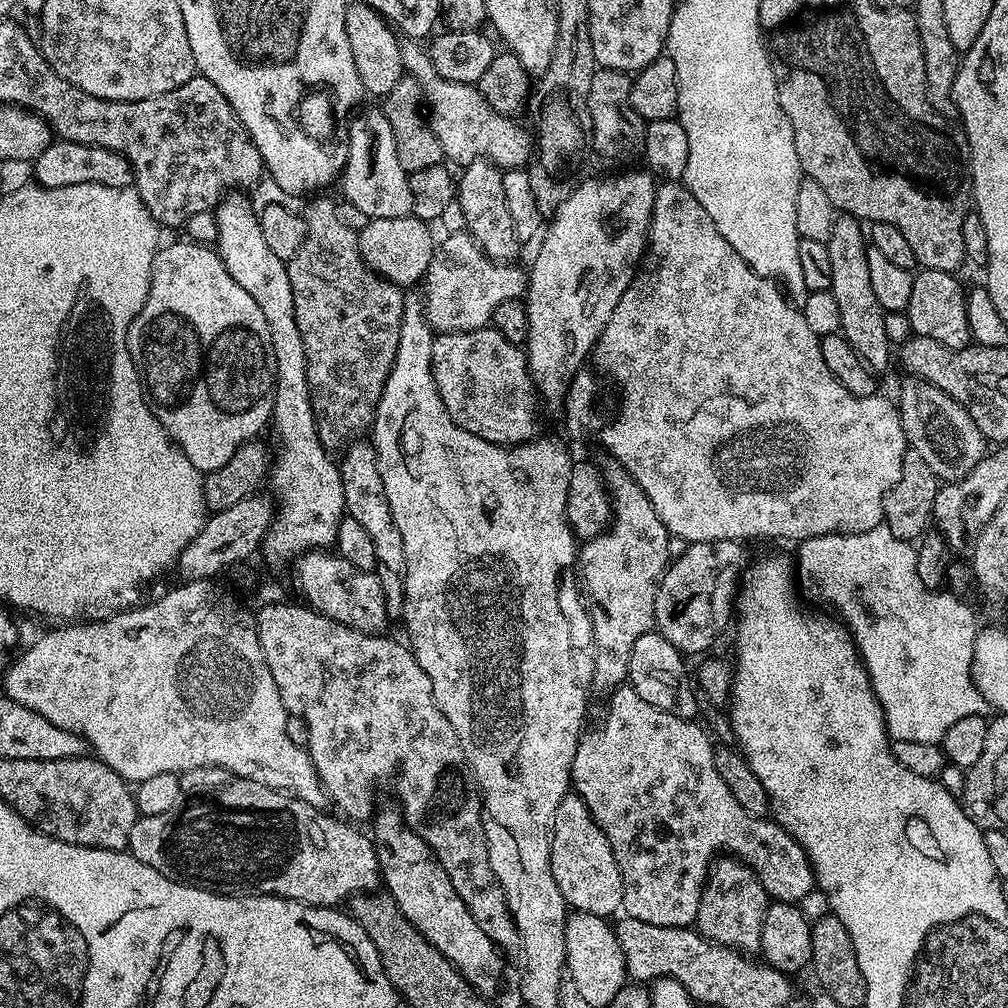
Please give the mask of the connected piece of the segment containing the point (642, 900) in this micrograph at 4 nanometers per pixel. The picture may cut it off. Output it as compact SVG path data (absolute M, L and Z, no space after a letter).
M621 686L615 689L607 700L608 709L604 712L604 721L597 728L589 727L581 735L580 745L576 747L572 763L571 787L574 789L575 795L584 799L594 822L606 834L606 838L610 842L610 850L614 850L614 858L618 862L618 870L622 874L622 886L624 887L623 911L628 916L638 918L638 922L650 922L650 926L687 928L695 925L698 902L702 898L704 884L708 880L708 874L714 861L721 854L731 854L735 859L743 860L748 867L756 871L762 886L773 901L799 905L800 900L814 889L814 873L808 855L802 850L802 846L797 840L782 825L776 823L775 819L754 818L750 814L746 814L746 810L742 810L742 806L738 806L734 794L730 794L730 786L726 786L726 782L722 782L722 774L718 774L718 766L714 762L716 748L714 743L712 744L713 737L707 731L704 733L696 725L695 719L683 720L674 714L666 714L666 710L658 710L658 706L650 706L650 702L638 698L638 694L631 686Z

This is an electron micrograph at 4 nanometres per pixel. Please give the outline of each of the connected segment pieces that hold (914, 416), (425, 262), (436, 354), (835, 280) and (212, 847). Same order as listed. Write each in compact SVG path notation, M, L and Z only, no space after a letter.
M917 380L907 382L898 399L898 407L909 449L925 461L939 481L961 479L985 457L987 440L970 418L969 412L944 391Z
M414 215L402 218L369 219L368 224L358 232L358 246L366 266L377 276L382 276L391 284L407 286L423 281L428 273L432 256L436 252L437 241L432 240L429 221L419 220Z
M491 326L469 332L441 332L432 342L432 373L438 394L454 422L462 430L480 436L486 442L511 446L537 439L536 423L540 420L542 401L532 375L528 373L528 358L523 347L510 343L498 329Z
M837 215L834 226L830 230L830 238L826 241L830 250L830 267L832 272L832 287L830 289L834 302L838 302L838 318L840 319L839 333L848 339L850 346L857 355L872 369L873 373L881 374L888 368L888 351L890 345L886 338L885 310L874 298L874 289L870 287L870 266L868 265L869 245L866 243L866 232L862 229L861 221L855 216Z
M233 779L222 790L213 792L210 799L192 798L183 806L174 810L166 810L166 814L154 814L153 816L140 816L134 822L134 830L130 830L127 851L131 852L138 862L146 862L146 866L154 866L158 874L162 874L171 880L179 880L182 884L190 884L193 888L207 888L209 892L221 894L259 894L261 896L281 896L287 900L296 900L300 904L309 904L315 908L331 908L343 905L349 898L364 893L367 894L381 883L380 863L376 857L376 845L367 835L359 832L359 827L345 822L343 819L335 820L332 816L320 812L317 805L307 804L305 800L297 800L295 796L278 788L269 788L266 784L260 784L256 780Z

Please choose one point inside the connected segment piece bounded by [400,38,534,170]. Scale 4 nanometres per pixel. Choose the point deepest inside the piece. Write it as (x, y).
(468, 129)

